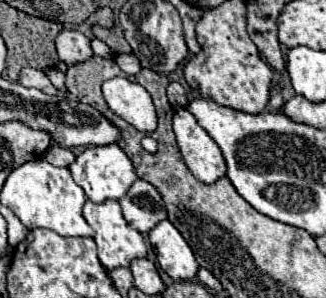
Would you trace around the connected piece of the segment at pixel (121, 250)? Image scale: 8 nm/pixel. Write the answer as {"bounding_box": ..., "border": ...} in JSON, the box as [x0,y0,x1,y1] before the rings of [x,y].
{"bounding_box":[83,199,147,269],"border":[[[107,199],[103,203],[85,201],[85,205],[83,205],[83,217],[95,229],[95,243],[97,243],[97,249],[99,249],[99,261],[103,263],[105,269],[129,267],[131,259],[145,257],[145,253],[147,253],[145,239],[143,239],[143,235],[137,229],[133,229],[125,221],[125,217],[123,217],[121,207],[119,207],[117,201],[113,201],[113,199]]]}

